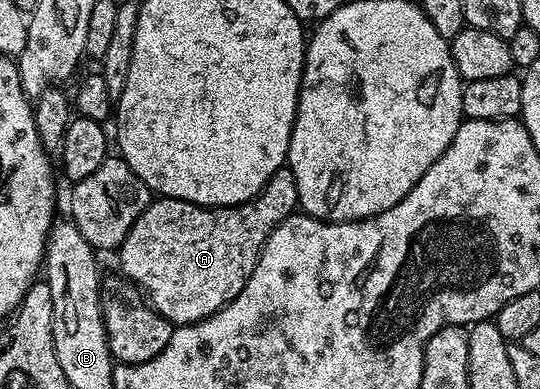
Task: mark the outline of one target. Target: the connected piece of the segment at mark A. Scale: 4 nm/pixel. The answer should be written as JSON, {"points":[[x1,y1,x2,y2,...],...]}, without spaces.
{"points":[[290,167,278,169,266,187,244,205,208,207,194,205,176,197,159,197,152,200,137,219,137,223,133,223,129,235,125,235,120,243,117,250,120,269,118,272,138,286,151,308,166,321,170,321,172,326,204,321,205,318,212,317,218,309,224,309,243,290,249,275,253,275,253,267,257,267,263,244,285,218,296,212,298,203,297,179,293,179]]}

